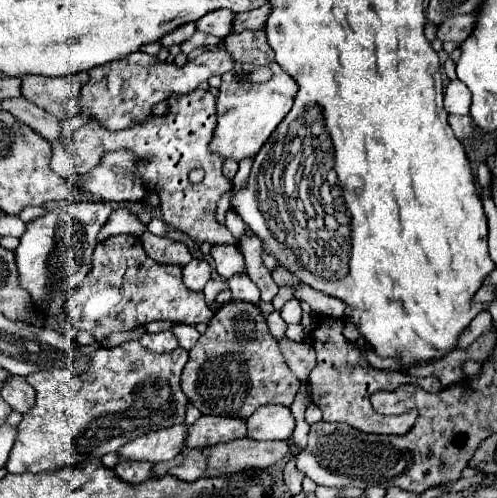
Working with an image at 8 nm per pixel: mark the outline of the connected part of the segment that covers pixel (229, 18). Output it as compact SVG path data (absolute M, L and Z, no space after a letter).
M219 8L215 12L209 12L207 16L201 16L195 24L197 24L197 30L201 30L205 34L225 38L231 32L231 22L233 22L233 12Z

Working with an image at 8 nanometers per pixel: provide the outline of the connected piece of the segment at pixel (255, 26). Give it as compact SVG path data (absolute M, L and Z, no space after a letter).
M265 4L261 8L255 8L251 12L243 12L239 16L235 16L233 22L233 32L243 32L243 30L261 30L267 22L267 16L271 12L271 6Z

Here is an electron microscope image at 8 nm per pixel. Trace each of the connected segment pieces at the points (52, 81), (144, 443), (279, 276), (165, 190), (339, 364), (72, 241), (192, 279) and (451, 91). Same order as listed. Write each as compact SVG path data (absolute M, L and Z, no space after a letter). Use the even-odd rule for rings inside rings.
M79 72L75 76L65 78L47 78L47 76L23 76L23 98L45 108L47 112L59 118L71 118L81 112L79 108L79 92L81 86L87 84L89 74Z
M179 424L179 428L163 428L149 432L147 436L139 436L131 444L125 444L119 450L121 460L147 460L147 462L165 462L175 458L185 448L187 424Z
M275 266L275 270L271 272L271 276L273 276L273 280L277 282L277 286L291 286L291 288L295 290L297 286L303 284L299 278L291 276L291 272L287 272L285 268L279 268L279 266Z
M197 88L187 96L169 96L167 102L169 112L165 116L149 116L143 124L133 124L119 132L107 132L103 124L89 120L85 126L75 130L69 140L63 140L63 146L73 158L79 174L91 172L91 168L99 164L99 158L103 158L103 152L111 152L115 148L127 148L127 152L135 152L135 156L147 156L149 162L139 168L139 174L143 176L145 188L161 198L161 214L167 226L187 234L197 246L203 242L237 244L227 226L219 224L215 218L219 198L231 190L231 180L227 180L221 172L223 160L213 156L209 150L215 128L215 96ZM195 168L205 170L205 178L199 184L189 182L189 172Z
M325 318L325 324L331 326L331 330L325 332L313 332L313 348L317 352L317 366L313 368L309 376L309 386L311 386L311 398L313 404L317 404L323 412L323 420L327 422L345 422L361 432L373 432L373 434L407 434L415 420L417 420L417 410L411 410L411 416L383 416L377 414L371 408L369 396L375 390L395 390L397 386L411 382L421 386L423 390L435 394L441 392L443 386L437 376L427 376L425 380L413 378L407 372L385 372L371 368L369 362L365 360L363 350L359 348L357 342L349 342L343 336L345 322L339 318Z
M71 202L27 224L21 244L15 250L19 286L29 292L35 312L43 316L47 326L67 324L67 316L63 316L67 292L77 288L83 278L87 278L87 272L91 272L91 254L97 246L97 234L105 226L111 210L107 202Z
M193 258L187 266L183 266L183 282L187 288L195 292L201 292L209 278L211 278L211 266L207 260Z
M449 80L445 88L445 108L451 114L467 114L471 106L471 92L461 80Z

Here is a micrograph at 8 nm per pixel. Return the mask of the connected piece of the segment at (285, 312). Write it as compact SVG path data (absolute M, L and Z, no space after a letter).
M297 298L289 300L283 308L281 308L281 318L287 322L287 324L297 324L301 322L301 304Z

